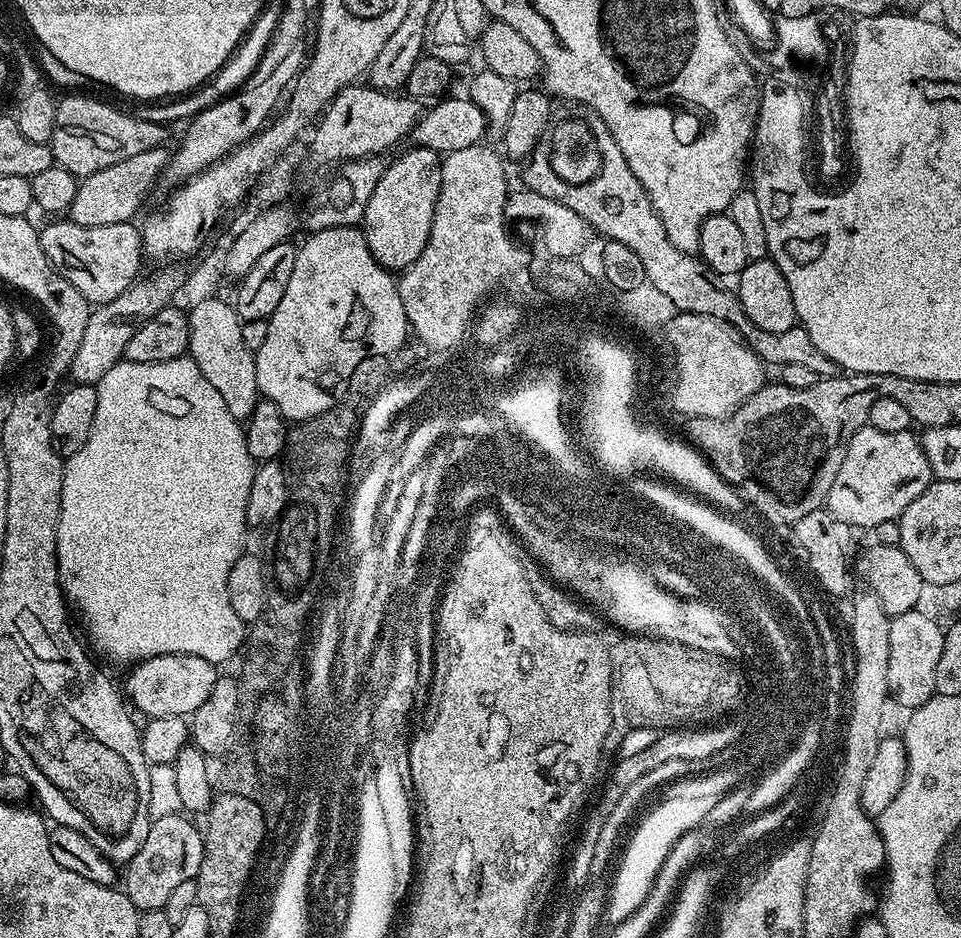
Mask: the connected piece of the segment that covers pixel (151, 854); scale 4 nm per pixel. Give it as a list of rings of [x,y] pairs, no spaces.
[[[184,814],[155,817],[150,830],[146,834],[146,842],[142,842],[138,854],[134,854],[134,858],[127,861],[125,868],[128,869],[125,872],[123,869],[122,872],[122,891],[128,895],[130,902],[134,902],[134,906],[140,912],[149,912],[150,910],[164,908],[166,902],[170,899],[171,892],[181,882],[195,880],[199,873],[199,866],[201,865],[202,854],[204,853],[204,837],[201,829],[199,827],[195,828],[187,819],[191,820]]]

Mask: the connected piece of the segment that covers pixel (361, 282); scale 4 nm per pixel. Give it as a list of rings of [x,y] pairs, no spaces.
[[[355,225],[350,227],[330,227],[318,232],[312,232],[304,244],[300,244],[294,258],[294,271],[290,274],[290,282],[286,285],[286,294],[282,294],[282,302],[278,302],[278,310],[268,317],[268,329],[266,338],[256,354],[256,373],[258,374],[258,393],[263,399],[274,402],[278,410],[289,422],[305,422],[323,416],[330,411],[329,405],[334,397],[345,391],[344,383],[356,372],[356,367],[363,360],[371,356],[388,356],[391,352],[400,352],[405,347],[407,336],[410,336],[406,310],[402,306],[400,286],[397,277],[387,268],[383,268],[370,254],[368,243],[365,240],[364,231]]]

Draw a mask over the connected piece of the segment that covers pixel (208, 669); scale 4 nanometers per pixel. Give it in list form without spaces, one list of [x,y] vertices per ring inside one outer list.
[[[166,654],[151,656],[148,660],[135,663],[128,676],[127,699],[131,707],[144,718],[170,718],[171,716],[191,717],[193,712],[206,702],[210,690],[214,690],[216,665],[206,658],[186,654]]]

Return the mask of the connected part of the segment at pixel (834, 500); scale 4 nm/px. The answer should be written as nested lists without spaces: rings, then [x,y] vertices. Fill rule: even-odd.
[[[863,427],[850,438],[842,470],[830,486],[826,507],[841,525],[871,530],[878,522],[899,521],[900,515],[926,490],[934,477],[926,462],[920,436],[909,430],[898,434],[882,434],[882,430]]]

